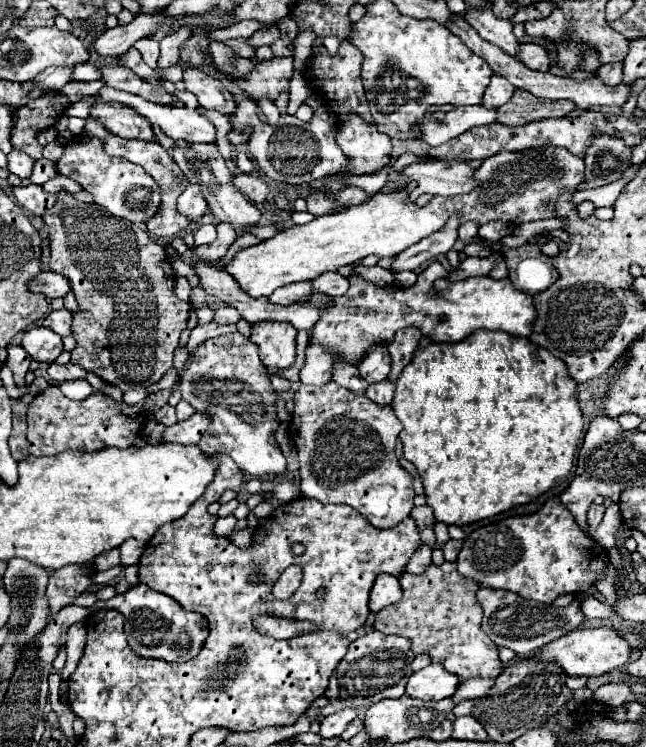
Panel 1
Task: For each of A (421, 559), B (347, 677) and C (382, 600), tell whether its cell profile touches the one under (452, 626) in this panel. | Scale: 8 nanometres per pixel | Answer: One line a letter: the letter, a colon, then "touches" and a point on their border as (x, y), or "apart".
A: touches (418, 573)
B: touches (397, 635)
C: touches (396, 601)

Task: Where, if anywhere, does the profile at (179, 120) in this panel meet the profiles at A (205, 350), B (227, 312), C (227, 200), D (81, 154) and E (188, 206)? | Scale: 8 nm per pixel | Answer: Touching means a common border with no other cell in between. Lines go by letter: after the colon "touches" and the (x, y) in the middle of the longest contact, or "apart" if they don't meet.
A: apart
B: apart
C: touches (202, 142)
D: apart
E: apart

